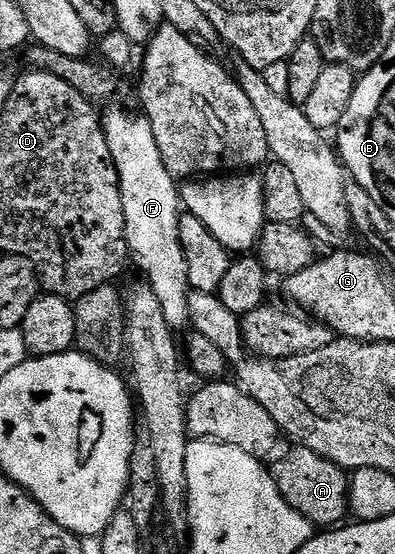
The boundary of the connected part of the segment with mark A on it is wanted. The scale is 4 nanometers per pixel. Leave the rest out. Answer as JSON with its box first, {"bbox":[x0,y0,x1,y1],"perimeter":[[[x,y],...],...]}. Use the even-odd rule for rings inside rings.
{"bbox":[273,447,349,527],"perimeter":[[[302,447],[290,454],[291,461],[279,459],[274,462],[273,476],[285,503],[296,509],[305,520],[315,527],[335,527],[349,513],[347,504],[348,474],[339,465]]]}

